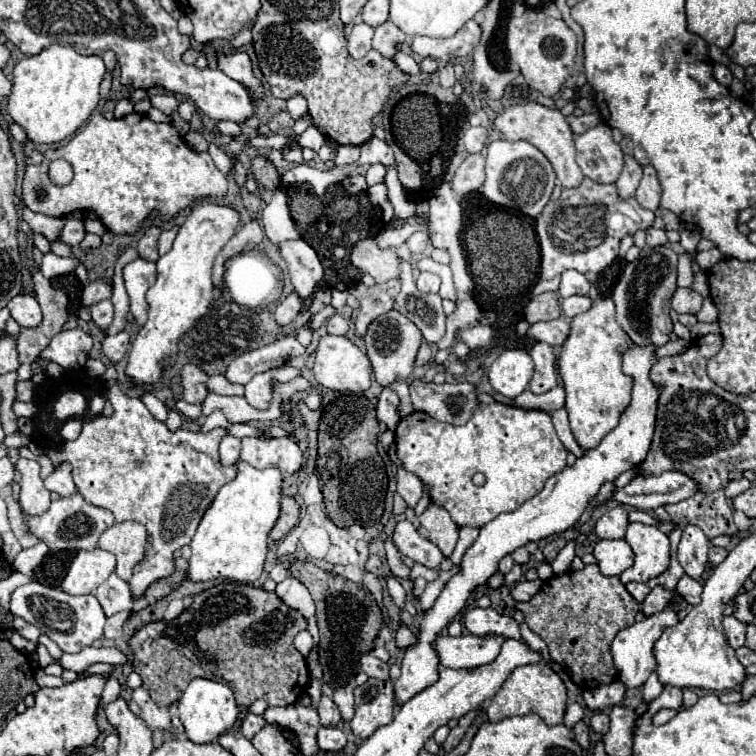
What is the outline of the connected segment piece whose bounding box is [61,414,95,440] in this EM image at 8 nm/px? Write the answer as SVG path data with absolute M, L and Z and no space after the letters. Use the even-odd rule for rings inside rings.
M88 414L83 418L71 418L71 420L67 420L67 422L63 424L63 428L61 428L61 436L63 436L65 440L75 440L75 438L81 434L83 424L93 418L95 418L94 414Z

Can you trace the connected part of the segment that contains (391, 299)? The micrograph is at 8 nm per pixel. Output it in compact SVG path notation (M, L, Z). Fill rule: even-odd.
M363 284L355 286L357 288L357 298L361 302L359 306L359 314L355 318L355 332L357 334L365 334L369 322L373 322L377 316L387 314L389 310L393 310L395 306L395 296L399 294L401 286L373 286L367 288Z

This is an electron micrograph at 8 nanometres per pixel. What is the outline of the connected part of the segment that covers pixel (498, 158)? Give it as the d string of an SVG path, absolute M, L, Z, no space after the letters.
M495 140L487 146L487 180L483 184L483 196L499 206L515 206L523 214L537 218L551 198L555 188L555 172L549 160L533 144L519 140Z

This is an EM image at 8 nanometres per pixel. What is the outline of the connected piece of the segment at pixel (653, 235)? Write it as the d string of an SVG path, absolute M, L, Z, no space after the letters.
M657 228L647 230L647 246L665 246L665 244L667 244L665 230L657 230Z

